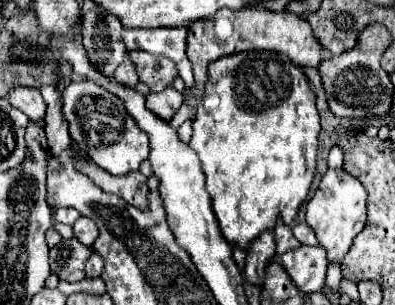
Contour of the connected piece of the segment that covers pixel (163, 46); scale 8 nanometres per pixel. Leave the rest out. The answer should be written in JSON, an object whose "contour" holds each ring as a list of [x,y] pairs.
{"contour":[[[187,26],[159,27],[154,30],[140,30],[140,28],[124,28],[122,40],[126,50],[146,50],[156,56],[166,56],[178,66],[178,74],[186,82],[186,86],[194,86],[190,60],[186,56]]]}

